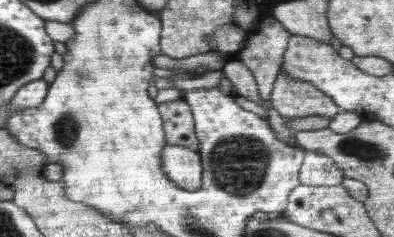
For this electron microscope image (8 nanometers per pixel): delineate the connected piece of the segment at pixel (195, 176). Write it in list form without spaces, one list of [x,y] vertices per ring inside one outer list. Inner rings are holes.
[[[166,143],[161,152],[161,169],[180,189],[193,191],[202,186],[204,167],[200,154],[186,146]]]

